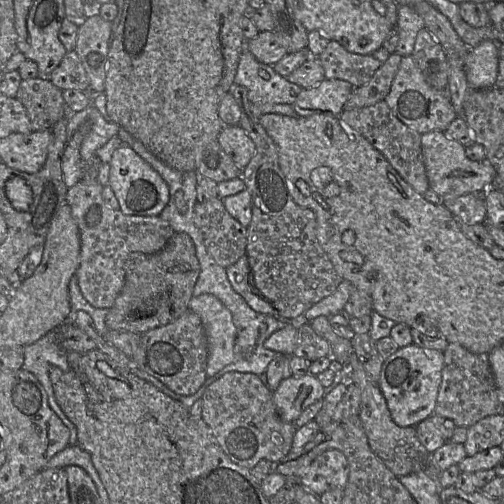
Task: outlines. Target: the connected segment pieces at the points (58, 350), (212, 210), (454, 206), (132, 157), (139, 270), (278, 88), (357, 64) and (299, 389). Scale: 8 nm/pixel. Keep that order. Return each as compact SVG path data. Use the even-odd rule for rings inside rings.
M56 330L48 332L36 342L23 347L24 361L22 369L32 373L43 385L48 394L50 408L70 430L70 445L77 445L77 431L74 424L65 416L53 395L49 378L51 367L58 367L63 371L71 369L65 352L57 341Z
M215 197L204 202L197 202L195 223L201 230L209 254L220 266L227 268L246 255L247 227L242 226L228 213L222 198Z
M485 193L465 194L462 196L441 200L459 223L486 223L487 207Z
M128 145L117 148L109 164L107 186L114 192L119 210L127 215L159 216L170 199L168 185L159 173Z
M175 233L157 253L132 253L125 261L125 284L108 310L105 324L109 331L128 331L140 335L165 326L190 311L189 303L200 274L200 263L191 237Z
M246 47L240 54L234 84L247 89L252 104L294 104L302 88L278 74L271 65L259 62Z
M333 40L317 58L324 69L326 79L344 80L354 87L368 83L381 66L381 62L373 55L351 53Z
M315 375L290 376L273 391L274 403L285 422L294 422L310 405L324 398L325 387Z

